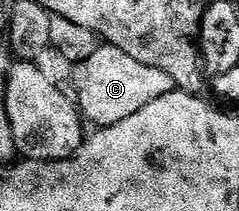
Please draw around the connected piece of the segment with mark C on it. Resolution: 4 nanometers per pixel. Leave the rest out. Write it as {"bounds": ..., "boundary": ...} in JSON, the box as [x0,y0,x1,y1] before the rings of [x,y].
{"bounds":[72,44,176,127],"boundary":[[[102,44],[90,56],[90,60],[75,63],[72,74],[72,86],[76,89],[74,101],[83,117],[93,127],[113,126],[134,112],[142,112],[146,104],[154,104],[158,96],[166,96],[176,89],[176,82],[162,68],[150,68],[132,57],[126,56],[122,48]]]}

